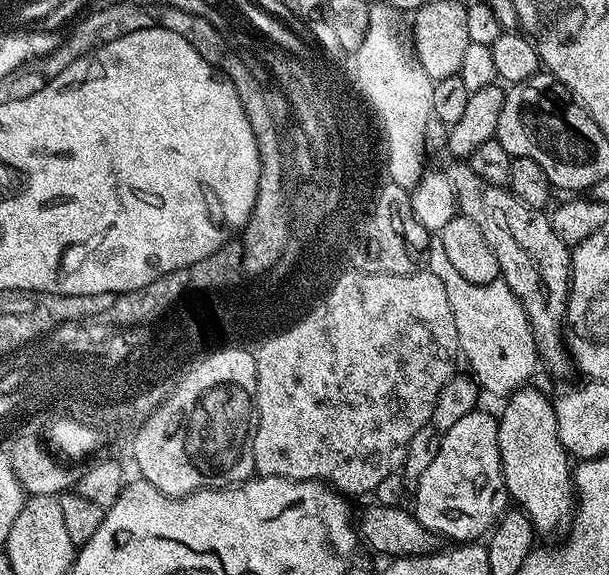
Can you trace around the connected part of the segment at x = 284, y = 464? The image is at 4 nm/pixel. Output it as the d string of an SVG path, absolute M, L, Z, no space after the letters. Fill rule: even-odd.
M418 270L411 274L344 274L339 280L337 288L334 288L331 296L325 300L325 304L321 304L320 308L312 311L311 316L303 318L302 321L292 326L285 333L273 338L266 336L261 340L262 344L255 348L255 370L257 371L257 395L255 397L255 427L253 429L253 470L257 476L274 476L275 478L287 478L288 480L320 480L328 482L336 491L344 494L346 497L361 496L364 492L373 494L379 482L388 475L396 473L407 454L407 446L411 446L411 438L415 438L415 434L419 434L419 430L423 430L423 426L431 418L431 410L435 410L435 402L439 398L439 394L443 390L443 386L454 375L453 359L459 356L459 345L457 342L457 331L455 330L455 318L451 315L451 302L447 302L447 290L443 290L443 282L439 282L439 278L435 278L435 274L431 274L428 270Z

